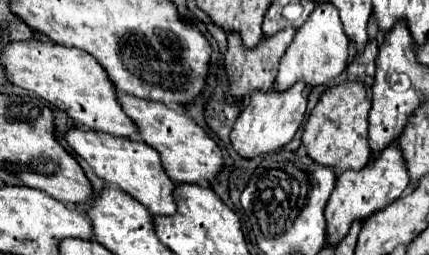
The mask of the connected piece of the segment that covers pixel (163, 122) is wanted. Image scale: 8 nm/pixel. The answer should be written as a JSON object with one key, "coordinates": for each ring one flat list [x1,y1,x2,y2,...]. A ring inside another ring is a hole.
{"coordinates":[[119,95,119,103,125,115,131,121,135,121,139,137,159,153,163,169,169,175,169,179,177,183,207,183,215,179,215,175,221,171,223,167,221,149,189,115,169,109,163,103,133,99,133,95]]}

